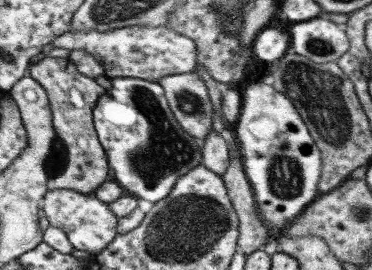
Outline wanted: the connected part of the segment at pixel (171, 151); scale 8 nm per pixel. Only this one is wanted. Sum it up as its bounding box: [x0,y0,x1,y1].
[92,77,201,204]

